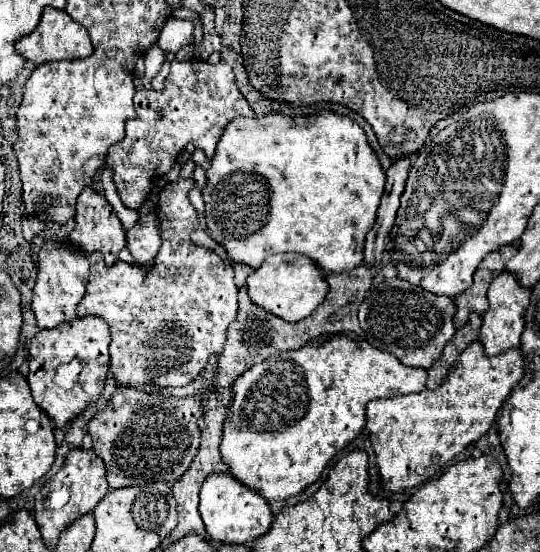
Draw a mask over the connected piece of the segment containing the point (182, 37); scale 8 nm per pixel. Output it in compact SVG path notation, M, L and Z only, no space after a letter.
M168 22L166 28L162 28L162 36L158 38L160 48L168 52L178 52L182 46L192 42L194 42L192 22Z

